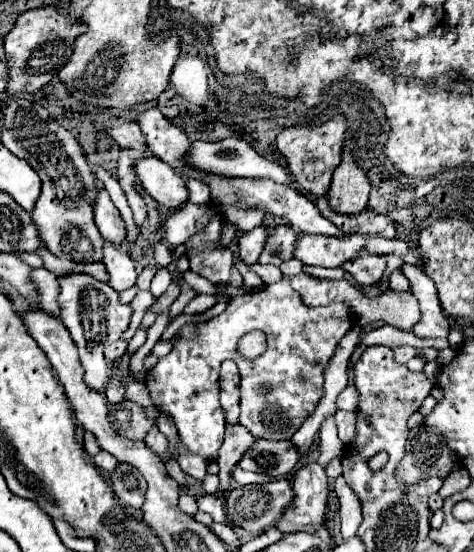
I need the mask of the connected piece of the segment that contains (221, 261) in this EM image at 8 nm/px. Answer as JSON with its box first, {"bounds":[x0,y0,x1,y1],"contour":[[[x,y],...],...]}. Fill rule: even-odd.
{"bounds":[186,213,232,285],"contour":[[[216,213],[204,231],[196,233],[186,243],[186,253],[190,257],[190,269],[214,285],[228,283],[232,271],[232,253],[218,247],[222,231],[222,217]]]}

